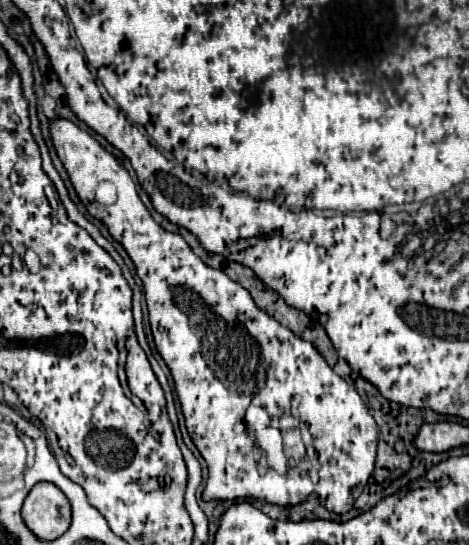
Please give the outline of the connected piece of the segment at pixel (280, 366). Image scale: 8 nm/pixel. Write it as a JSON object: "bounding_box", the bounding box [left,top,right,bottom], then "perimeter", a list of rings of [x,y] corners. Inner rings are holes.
{"bounding_box":[51,120,377,514],"perimeter":[[[53,120],[51,122],[51,138],[53,146],[57,150],[57,156],[61,158],[63,166],[69,172],[69,178],[77,190],[79,200],[85,204],[87,212],[95,218],[99,218],[109,234],[127,250],[131,256],[137,276],[143,282],[145,298],[149,306],[149,322],[151,332],[155,338],[157,352],[165,360],[165,364],[171,370],[175,392],[181,400],[181,410],[185,416],[185,424],[189,430],[189,436],[193,438],[197,450],[207,462],[209,478],[203,490],[203,500],[235,500],[235,498],[259,498],[263,502],[279,504],[279,506],[293,506],[303,500],[311,492],[317,492],[319,502],[337,514],[345,514],[353,508],[349,504],[349,494],[357,498],[367,484],[373,466],[375,466],[375,454],[377,454],[377,424],[373,416],[369,414],[367,406],[363,404],[357,390],[347,384],[341,376],[337,376],[325,358],[311,346],[311,342],[301,340],[295,336],[289,328],[281,326],[275,318],[271,318],[267,312],[255,306],[251,294],[237,282],[233,282],[225,272],[209,268],[193,250],[189,244],[173,232],[163,230],[151,216],[151,212],[141,202],[137,188],[129,176],[129,172],[117,162],[113,154],[109,154],[91,134],[77,128],[69,120]],[[103,180],[109,180],[117,186],[117,202],[113,206],[103,206],[95,200],[95,186]],[[293,394],[301,396],[301,422],[309,426],[309,432],[313,436],[313,446],[319,454],[319,482],[309,484],[307,468],[291,466],[289,476],[277,474],[275,470],[269,470],[265,476],[257,470],[257,460],[253,454],[253,442],[251,438],[245,438],[245,434],[235,434],[233,426],[237,418],[251,406],[263,406],[269,416],[283,416],[289,412],[289,402]]]}

